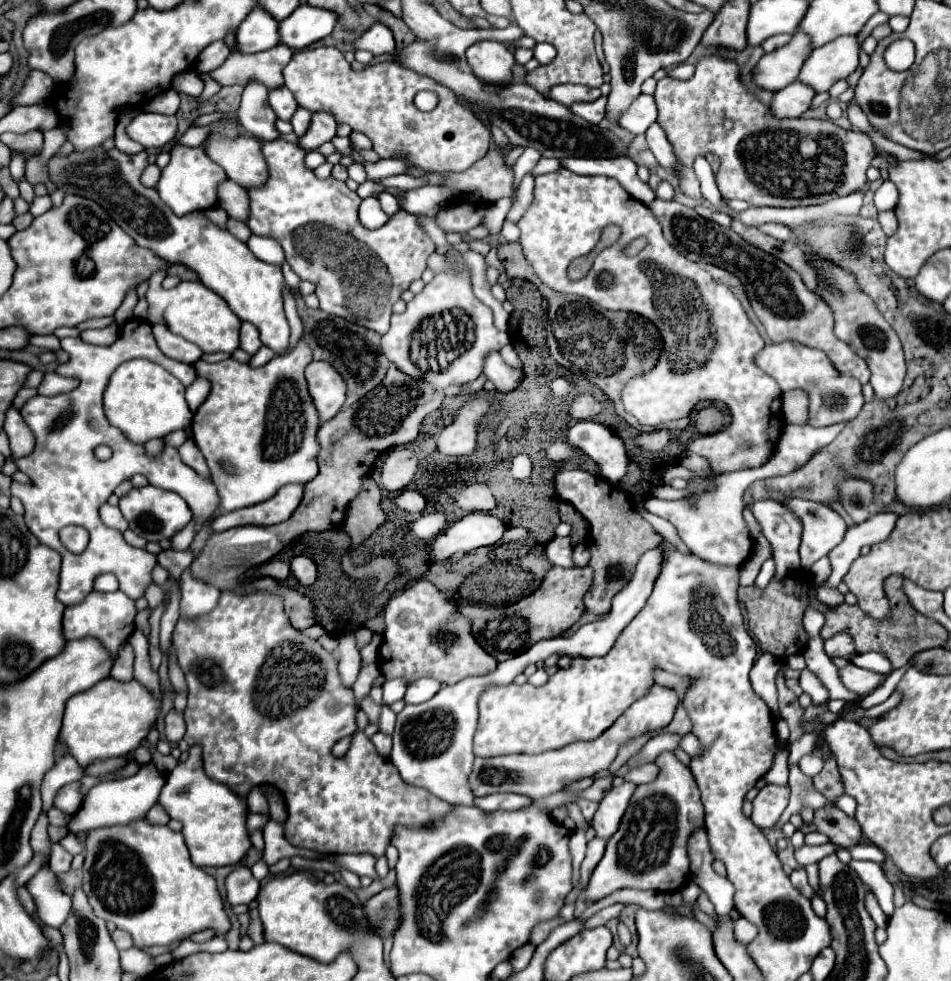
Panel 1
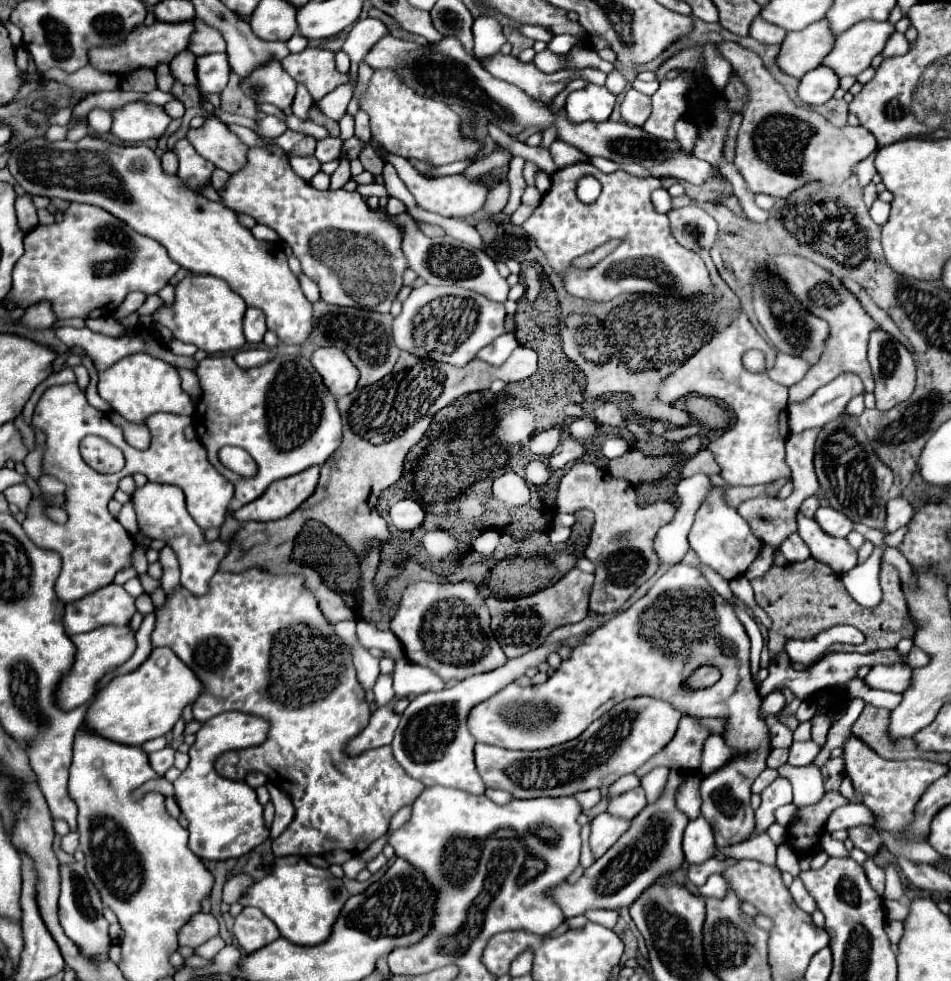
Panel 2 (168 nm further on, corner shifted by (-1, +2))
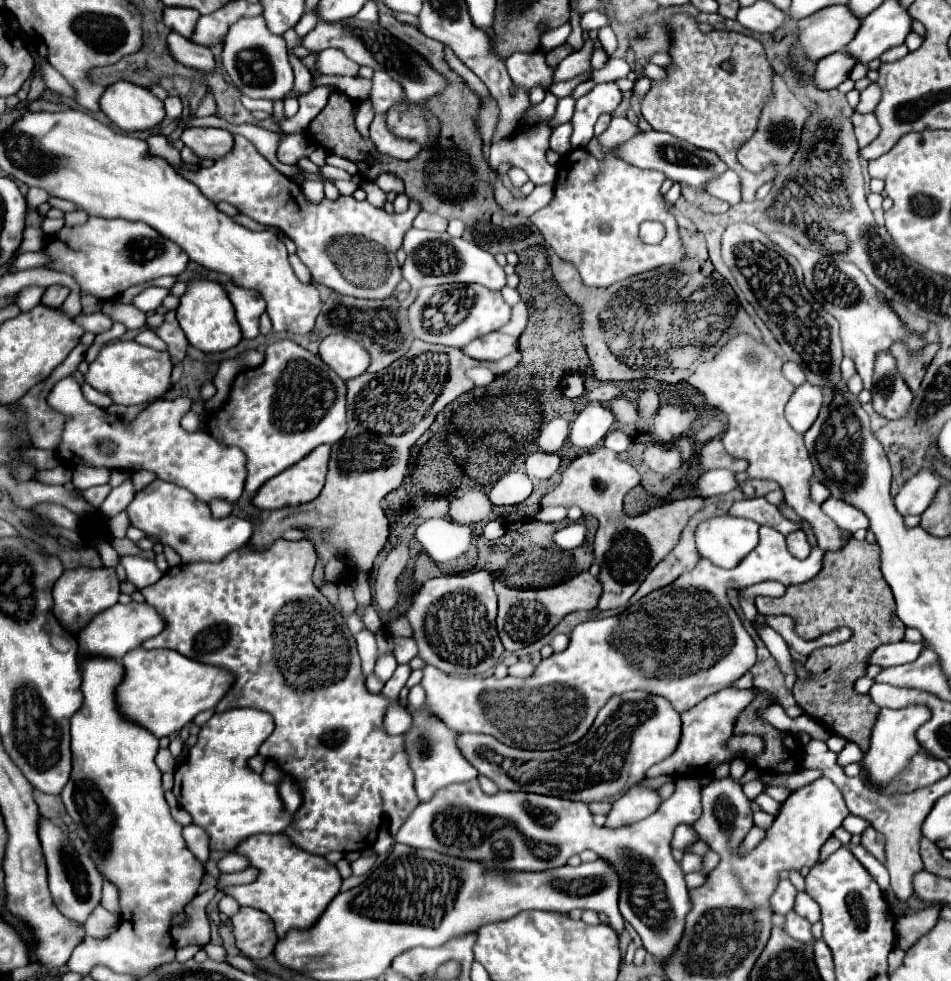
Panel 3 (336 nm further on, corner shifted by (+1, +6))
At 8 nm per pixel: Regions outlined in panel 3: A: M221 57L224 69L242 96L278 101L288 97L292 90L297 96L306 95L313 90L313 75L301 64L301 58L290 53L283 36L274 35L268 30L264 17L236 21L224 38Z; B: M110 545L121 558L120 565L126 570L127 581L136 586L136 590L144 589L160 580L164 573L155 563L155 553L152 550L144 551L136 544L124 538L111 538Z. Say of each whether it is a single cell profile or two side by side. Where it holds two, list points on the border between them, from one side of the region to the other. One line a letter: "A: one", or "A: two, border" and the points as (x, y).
A: two, border (290, 53), (288, 60), (293, 72), (293, 89)
B: two, border (121, 558), (124, 555), (132, 554), (154, 559)

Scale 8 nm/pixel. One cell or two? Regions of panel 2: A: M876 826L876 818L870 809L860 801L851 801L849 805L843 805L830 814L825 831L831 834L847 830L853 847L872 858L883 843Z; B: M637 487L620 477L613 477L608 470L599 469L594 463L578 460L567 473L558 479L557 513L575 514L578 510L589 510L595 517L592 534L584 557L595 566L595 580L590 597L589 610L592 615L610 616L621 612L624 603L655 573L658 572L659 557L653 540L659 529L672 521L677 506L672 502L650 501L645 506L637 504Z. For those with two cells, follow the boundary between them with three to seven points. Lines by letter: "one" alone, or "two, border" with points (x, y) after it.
A: two, border (875, 827), (862, 824), (846, 829)
B: one

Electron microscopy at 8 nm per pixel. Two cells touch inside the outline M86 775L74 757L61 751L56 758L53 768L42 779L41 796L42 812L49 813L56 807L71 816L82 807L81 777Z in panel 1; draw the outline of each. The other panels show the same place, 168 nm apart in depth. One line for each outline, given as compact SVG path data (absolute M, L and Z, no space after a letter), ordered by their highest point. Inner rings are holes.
M61 751L55 758L53 768L42 779L42 812L49 813L54 807L57 792L68 783L79 782L83 775L86 775L84 768L77 764L75 758Z
M74 782L64 785L54 798L54 807L71 816L82 807L83 795L81 795L81 783Z

